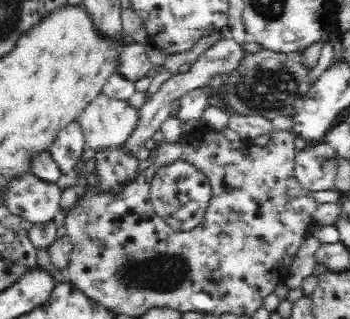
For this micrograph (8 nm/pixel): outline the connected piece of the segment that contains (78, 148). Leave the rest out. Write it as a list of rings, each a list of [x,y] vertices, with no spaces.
[[[75,120],[58,131],[56,141],[47,151],[59,165],[62,174],[67,174],[75,168],[75,164],[83,156],[85,144],[81,123]]]

